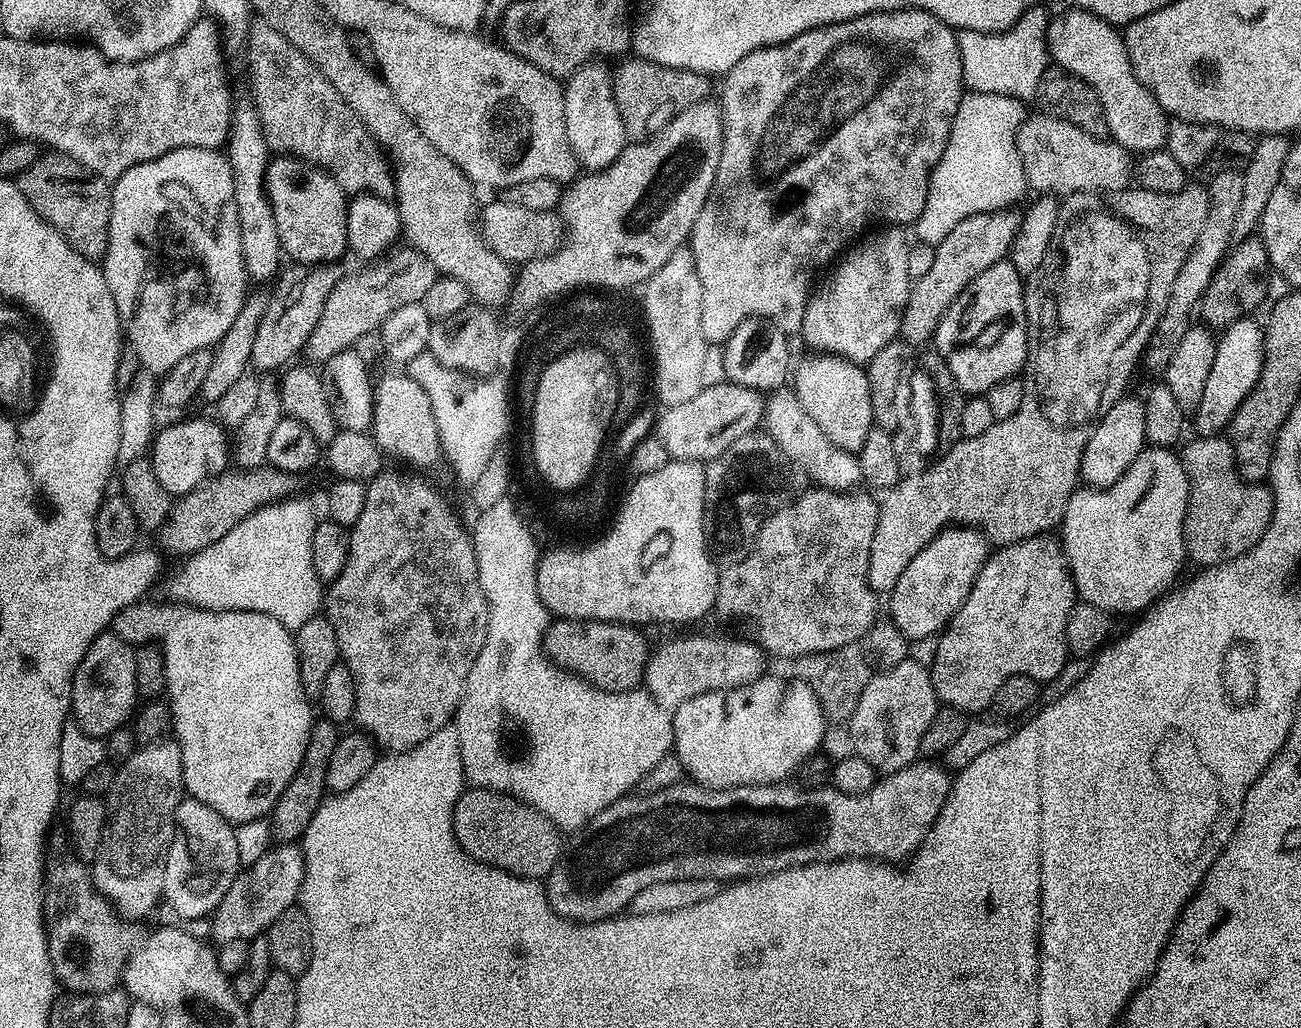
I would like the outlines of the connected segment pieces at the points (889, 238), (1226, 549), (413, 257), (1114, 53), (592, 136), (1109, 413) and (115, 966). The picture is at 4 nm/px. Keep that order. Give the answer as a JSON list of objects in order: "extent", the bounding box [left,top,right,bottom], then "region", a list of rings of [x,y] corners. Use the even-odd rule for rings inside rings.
[{"extent":[799,226,914,366],"region":[[[888,226],[883,230],[885,232],[873,231],[868,234],[873,236],[865,235],[857,239],[831,265],[832,273],[824,281],[821,279],[818,287],[809,295],[799,335],[804,336],[805,342],[812,347],[809,349],[813,353],[841,356],[843,360],[850,360],[854,364],[864,366],[870,358],[874,358],[874,354],[878,354],[878,350],[882,350],[882,346],[897,339],[900,319],[908,301],[908,291],[914,283],[910,278],[910,254],[908,253],[910,236],[908,237],[904,233],[907,231],[900,226]]]},{"extent":[1179,435,1272,566],"region":[[[1197,435],[1179,453],[1188,479],[1188,505],[1184,519],[1184,550],[1196,566],[1219,566],[1246,554],[1266,534],[1272,521],[1271,487],[1250,484],[1236,469],[1236,455],[1227,435]]]},{"extent":[306,246,438,364],"region":[[[404,246],[401,252],[395,252],[364,267],[366,269],[362,272],[347,273],[340,278],[326,298],[318,325],[314,326],[307,340],[306,356],[318,364],[325,364],[334,354],[349,351],[358,340],[370,332],[375,333],[394,310],[423,301],[426,290],[430,290],[438,279],[434,262],[411,246]]]},{"extent":[1048,8,1169,154],"region":[[[1068,8],[1061,16],[1053,15],[1048,21],[1048,54],[1055,67],[1082,78],[1098,94],[1098,102],[1102,102],[1102,110],[1106,114],[1108,136],[1121,144],[1133,154],[1159,152],[1165,147],[1168,139],[1169,117],[1154,97],[1152,92],[1138,78],[1132,69],[1128,51],[1124,45],[1121,29],[1115,24],[1108,24],[1094,14],[1084,12],[1080,8]]]},{"extent":[563,63,630,173],"region":[[[607,63],[584,64],[573,76],[567,77],[566,83],[563,85],[566,138],[569,146],[572,147],[572,153],[576,155],[577,165],[589,173],[600,172],[603,168],[609,168],[618,158],[618,154],[622,154],[625,144],[629,143],[630,140],[622,118],[618,114],[618,106],[614,102],[614,94],[612,93],[613,69],[607,68],[604,64]]]},{"extent":[1080,394,1146,488],"region":[[[1131,394],[1120,397],[1120,401],[1110,410],[1106,410],[1106,418],[1098,422],[1094,434],[1090,434],[1090,442],[1086,442],[1086,450],[1082,450],[1080,463],[1080,480],[1090,488],[1109,488],[1132,465],[1146,447],[1146,410],[1143,399],[1135,400]]]},{"extent":[44,851,138,994],"region":[[[71,851],[57,856],[49,855],[44,866],[44,930],[48,934],[48,953],[52,959],[52,972],[59,987],[72,994],[99,994],[111,992],[121,983],[128,959],[136,950],[138,935],[133,921],[123,917],[111,902],[97,890],[92,882],[89,865]]]}]

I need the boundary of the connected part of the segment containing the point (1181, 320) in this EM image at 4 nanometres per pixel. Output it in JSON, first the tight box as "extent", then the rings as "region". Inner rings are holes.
{"extent":[1142,170,1243,374],"region":[[[1220,170],[1216,177],[1206,184],[1208,189],[1208,217],[1206,226],[1202,226],[1202,234],[1198,234],[1198,242],[1192,248],[1192,252],[1182,264],[1182,270],[1178,270],[1178,278],[1174,278],[1174,290],[1168,299],[1166,310],[1162,314],[1154,333],[1157,342],[1149,343],[1143,357],[1142,364],[1156,374],[1163,373],[1164,367],[1170,362],[1172,345],[1179,342],[1182,334],[1190,327],[1188,315],[1197,311],[1200,299],[1204,297],[1206,286],[1210,286],[1212,275],[1216,273],[1216,267],[1224,261],[1230,245],[1233,243],[1232,231],[1234,220],[1238,217],[1238,208],[1242,201],[1243,172],[1234,170]]]}

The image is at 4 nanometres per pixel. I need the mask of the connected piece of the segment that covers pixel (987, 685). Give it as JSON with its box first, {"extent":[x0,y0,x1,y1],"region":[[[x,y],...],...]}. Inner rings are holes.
{"extent":[930,534,1078,714],"region":[[[1045,534],[1034,538],[1026,538],[1017,544],[1005,544],[997,547],[989,555],[988,561],[982,566],[982,570],[966,598],[966,602],[962,602],[962,606],[952,616],[952,621],[948,623],[943,632],[939,633],[938,639],[935,641],[935,643],[937,642],[936,653],[932,656],[930,671],[934,682],[934,690],[936,691],[936,699],[941,705],[957,708],[965,714],[980,714],[983,713],[980,712],[983,708],[987,709],[991,705],[994,694],[998,694],[998,686],[1002,686],[1002,682],[1006,682],[1006,678],[1029,676],[1037,682],[1051,682],[1064,669],[1064,664],[1070,659],[1068,643],[1066,642],[1066,622],[1070,618],[1070,610],[1078,603],[1078,597],[1076,587],[1072,581],[1072,572],[1068,569],[1068,561],[1064,558],[1061,541],[1057,537],[1055,540],[1054,537],[1055,535]]]}

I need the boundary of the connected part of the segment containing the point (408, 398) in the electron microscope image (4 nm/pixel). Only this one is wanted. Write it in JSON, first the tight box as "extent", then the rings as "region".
{"extent":[370,374,442,470],"region":[[[401,374],[401,376],[384,376],[375,381],[374,384],[374,410],[372,411],[372,426],[370,429],[370,435],[373,440],[376,441],[376,445],[380,448],[380,451],[384,453],[385,457],[391,458],[392,456],[396,460],[405,460],[408,465],[416,470],[424,470],[420,468],[432,468],[436,463],[441,463],[442,453],[440,451],[440,439],[438,438],[437,426],[434,422],[434,410],[430,410],[430,398],[426,398],[426,390],[422,390],[422,386],[418,386],[418,382],[414,382],[412,377],[407,374]]]}

